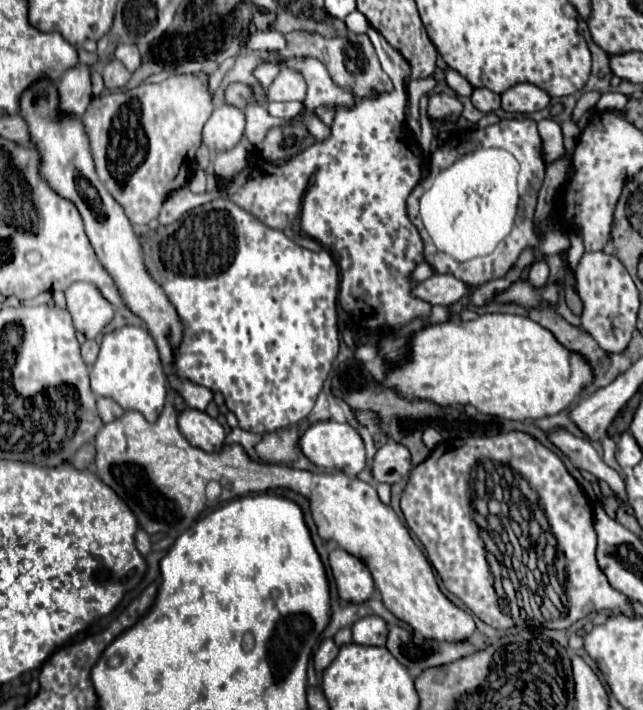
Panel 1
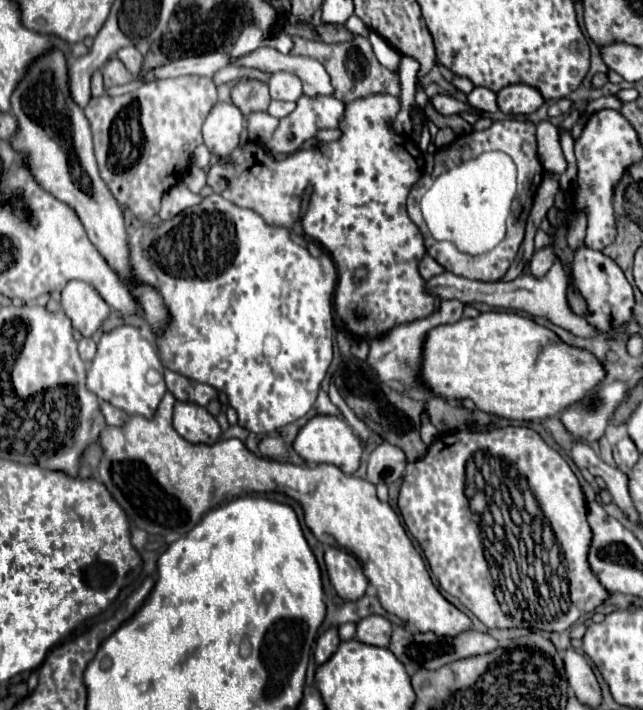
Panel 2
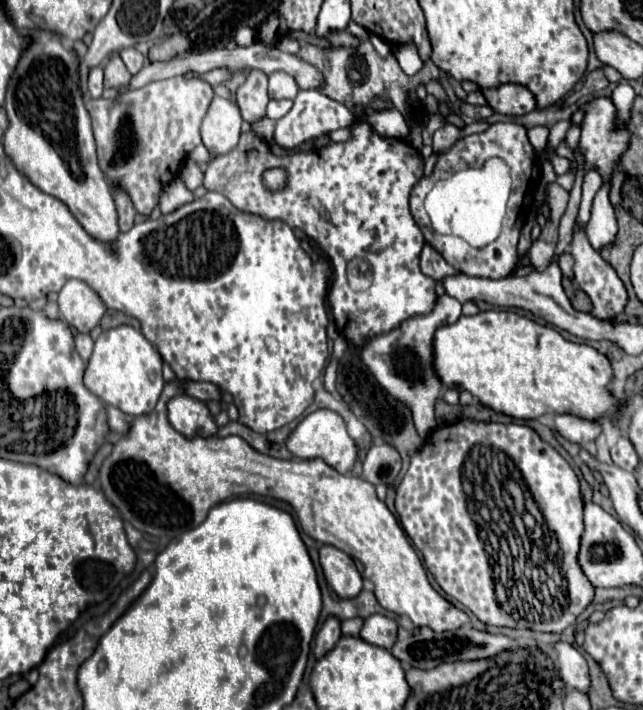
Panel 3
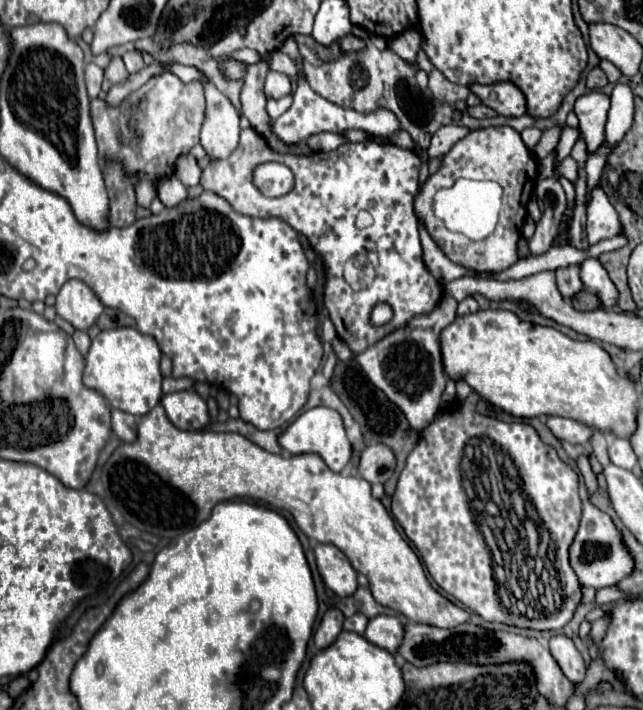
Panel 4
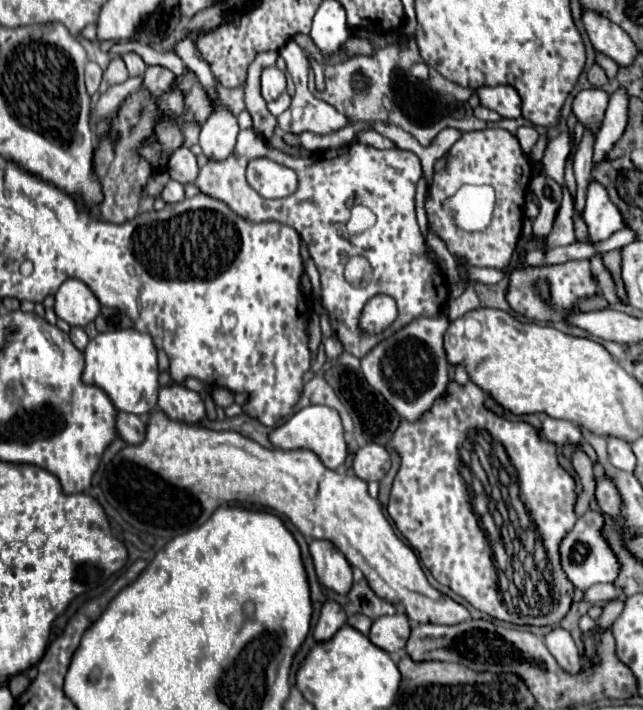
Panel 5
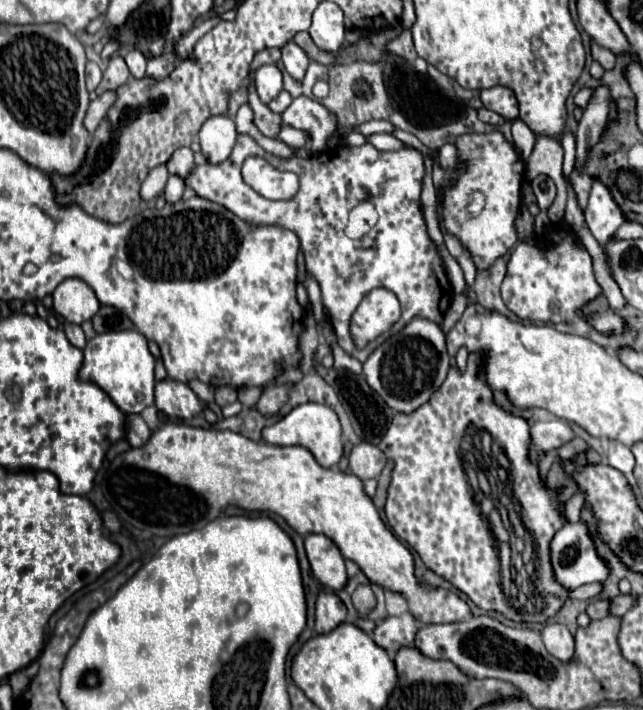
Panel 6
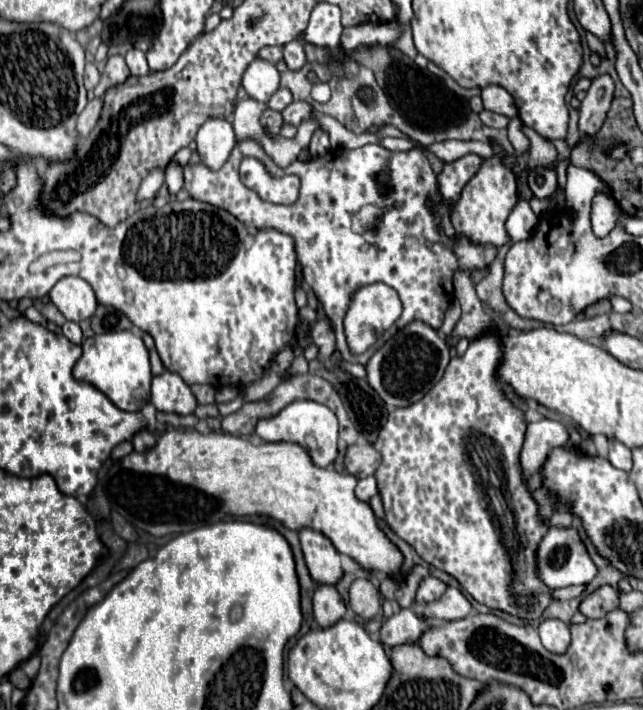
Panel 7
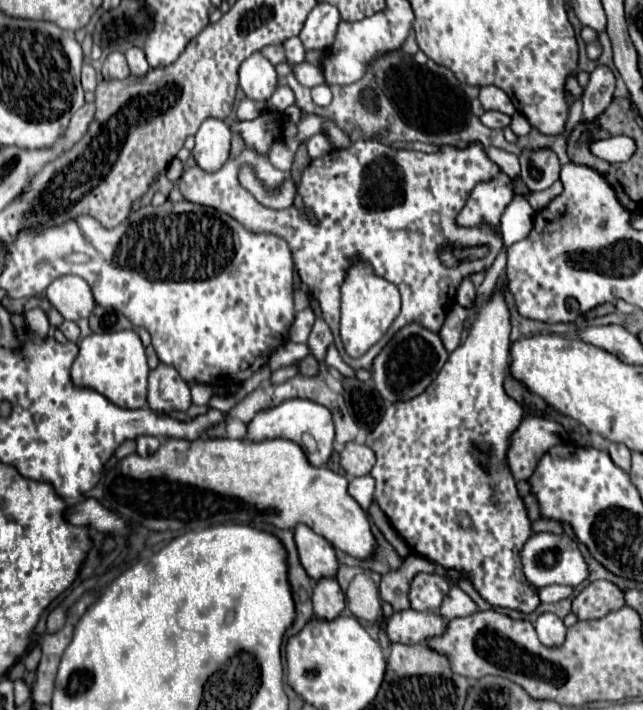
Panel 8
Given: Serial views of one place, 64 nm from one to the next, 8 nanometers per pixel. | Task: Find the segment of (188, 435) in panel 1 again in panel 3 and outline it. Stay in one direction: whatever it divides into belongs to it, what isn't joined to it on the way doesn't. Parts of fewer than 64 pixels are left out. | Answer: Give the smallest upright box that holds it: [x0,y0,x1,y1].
[168,394,218,438]

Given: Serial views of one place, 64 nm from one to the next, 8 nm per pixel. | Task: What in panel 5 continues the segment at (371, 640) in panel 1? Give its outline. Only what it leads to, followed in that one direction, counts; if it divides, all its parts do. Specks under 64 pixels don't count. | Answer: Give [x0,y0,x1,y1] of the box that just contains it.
[368,614,408,652]

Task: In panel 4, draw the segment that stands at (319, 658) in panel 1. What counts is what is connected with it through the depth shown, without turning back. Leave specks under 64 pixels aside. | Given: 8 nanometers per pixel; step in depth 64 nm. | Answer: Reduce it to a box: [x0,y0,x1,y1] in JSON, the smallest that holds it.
[314,610,344,650]

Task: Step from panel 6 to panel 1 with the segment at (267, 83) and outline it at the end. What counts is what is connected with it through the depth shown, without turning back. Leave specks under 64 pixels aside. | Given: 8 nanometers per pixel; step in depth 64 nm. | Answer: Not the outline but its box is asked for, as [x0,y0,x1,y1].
[266,68,308,102]

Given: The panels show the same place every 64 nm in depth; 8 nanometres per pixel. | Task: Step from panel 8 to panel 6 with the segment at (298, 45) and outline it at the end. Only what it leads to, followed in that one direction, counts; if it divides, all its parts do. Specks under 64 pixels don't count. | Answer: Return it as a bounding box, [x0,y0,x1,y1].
[282,40,310,82]

